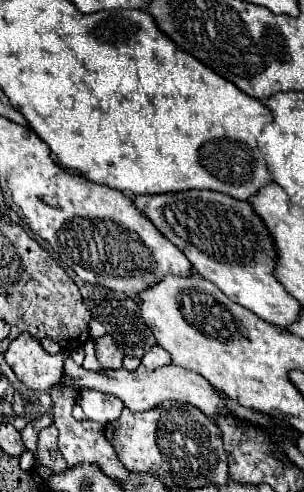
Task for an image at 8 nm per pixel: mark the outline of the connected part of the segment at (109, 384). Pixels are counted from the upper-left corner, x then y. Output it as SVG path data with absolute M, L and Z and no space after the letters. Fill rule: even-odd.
M66 351L64 353L64 369L66 369L66 375L68 375L68 381L74 379L74 385L76 385L76 391L82 391L82 389L98 389L102 393L110 393L110 395L116 395L124 401L124 405L132 411L148 411L148 409L154 409L156 405L160 405L162 401L184 401L184 403L190 403L194 407L198 407L202 413L206 413L208 417L216 419L216 417L226 417L226 415L232 415L236 419L236 415L232 411L228 411L226 407L226 401L224 397L196 371L186 371L178 365L166 365L166 367L160 367L156 371L150 371L146 369L144 365L140 365L136 371L128 371L128 369L116 369L116 371L86 371L84 367L76 365L70 357L70 353Z

